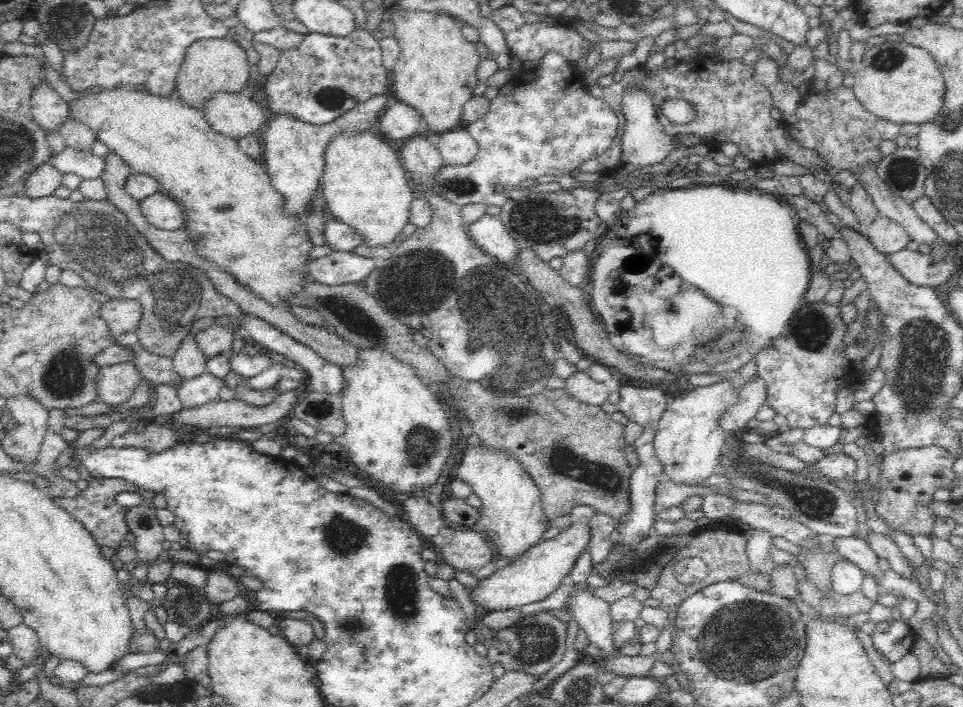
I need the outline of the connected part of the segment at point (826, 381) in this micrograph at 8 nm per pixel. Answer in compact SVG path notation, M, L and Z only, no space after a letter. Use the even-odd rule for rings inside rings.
M804 300L785 334L758 352L756 372L767 386L767 404L787 418L788 429L828 425L838 392L860 382L854 363L846 360L846 330L840 305L827 304L825 300L809 304Z

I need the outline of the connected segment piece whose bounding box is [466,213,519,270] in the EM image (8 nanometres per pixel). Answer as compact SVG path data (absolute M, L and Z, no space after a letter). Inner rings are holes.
M484 214L476 222L468 225L468 234L476 246L506 264L514 270L515 256L519 246L516 241L509 235L507 228L502 224L499 217Z

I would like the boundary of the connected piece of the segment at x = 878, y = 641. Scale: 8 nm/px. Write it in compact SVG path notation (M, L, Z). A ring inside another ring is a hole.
M890 616L888 620L876 623L870 635L876 650L895 663L911 652L914 630L909 622L904 623Z

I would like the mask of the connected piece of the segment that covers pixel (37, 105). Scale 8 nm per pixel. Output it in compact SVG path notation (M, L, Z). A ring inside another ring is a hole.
M45 80L32 96L31 113L40 128L46 132L58 132L58 128L69 116L65 101Z

